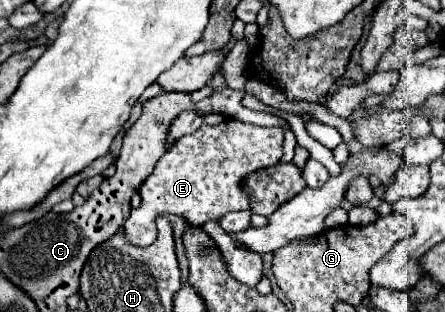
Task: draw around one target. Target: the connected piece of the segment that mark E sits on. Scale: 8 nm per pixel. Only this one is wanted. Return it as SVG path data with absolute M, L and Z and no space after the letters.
M227 118L217 126L201 126L197 132L183 136L157 162L153 174L141 184L141 206L131 210L123 232L131 244L149 246L155 240L153 220L159 214L175 214L191 226L203 226L207 220L219 220L233 210L249 210L249 196L241 188L247 174L269 168L281 160L281 128L263 128Z

